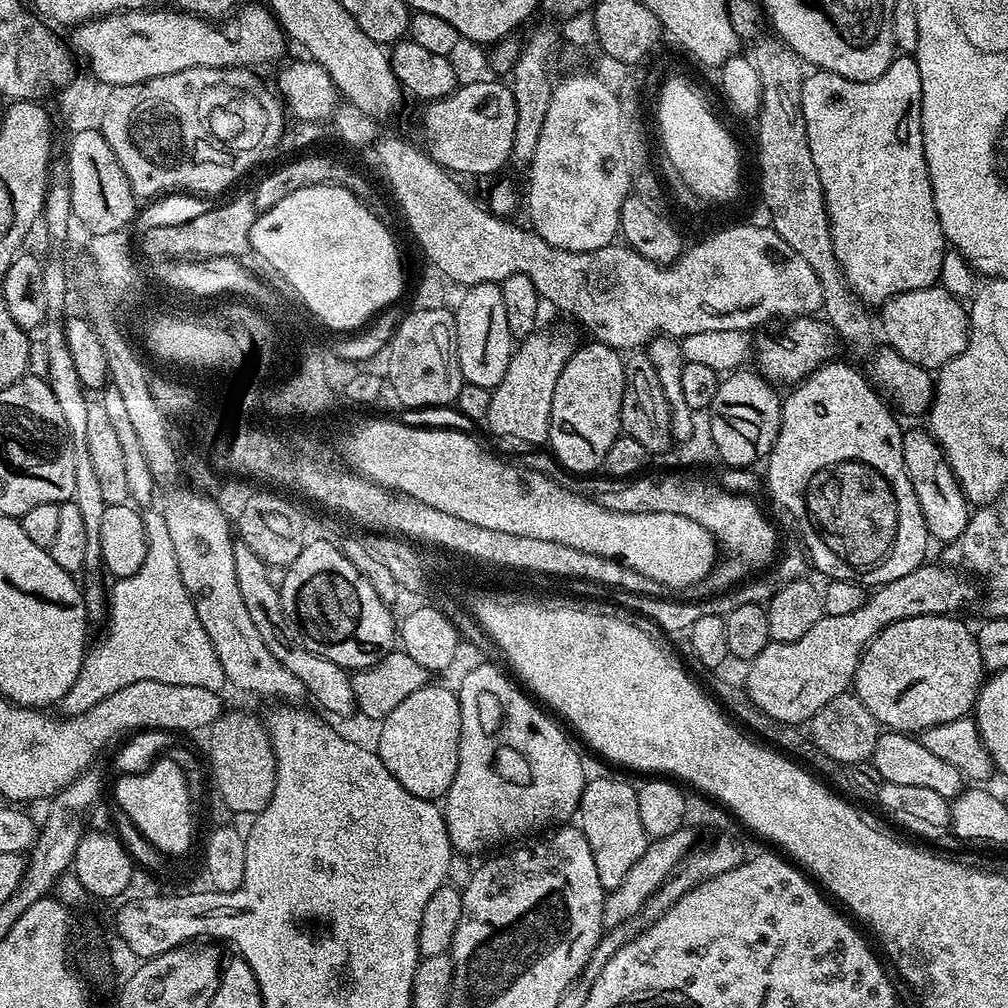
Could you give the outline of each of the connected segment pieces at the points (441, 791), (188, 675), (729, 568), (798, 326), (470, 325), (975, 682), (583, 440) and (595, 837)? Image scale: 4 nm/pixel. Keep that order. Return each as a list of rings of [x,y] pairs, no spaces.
[[[429,682],[423,684],[414,694],[410,694],[403,702],[398,702],[386,718],[379,721],[380,737],[374,743],[380,761],[394,774],[394,778],[402,786],[402,790],[410,790],[414,798],[422,798],[433,802],[439,801],[450,790],[450,782],[454,782],[454,770],[458,770],[458,750],[462,734],[462,710],[460,697],[455,691],[443,688],[440,684]]]
[[[146,508],[141,511],[143,528],[146,530],[147,550],[142,566],[134,574],[119,577],[108,594],[106,608],[106,634],[85,653],[82,670],[73,687],[64,695],[65,715],[76,717],[88,712],[98,702],[104,701],[110,694],[116,693],[123,686],[136,681],[156,681],[164,685],[194,686],[200,689],[221,691],[227,680],[218,656],[214,653],[209,635],[198,619],[197,608],[193,604],[182,582],[178,570],[178,560],[174,555],[174,542],[171,541],[170,530],[167,529],[163,511]]]
[[[668,472],[665,476],[640,474],[625,488],[603,497],[603,504],[613,512],[669,512],[694,518],[716,539],[718,555],[716,564],[690,590],[696,598],[711,598],[727,594],[745,580],[765,571],[777,559],[776,528],[764,517],[764,512],[748,496],[740,492],[727,492],[720,484],[712,480],[703,480],[700,476],[687,476],[684,472]]]
[[[815,315],[798,316],[787,321],[788,324],[776,337],[764,336],[760,341],[754,344],[754,360],[756,356],[755,367],[760,375],[773,385],[788,384],[795,386],[800,381],[818,370],[823,364],[829,363],[836,352],[838,337],[832,331],[831,324]]]
[[[486,283],[474,284],[464,293],[460,305],[454,308],[458,362],[467,383],[491,390],[502,382],[514,351],[510,326],[506,326],[506,306],[502,306],[502,290],[499,283]]]
[[[955,615],[919,616],[887,624],[869,642],[856,667],[854,694],[870,710],[877,725],[893,732],[919,734],[930,726],[954,722],[954,718],[969,715],[976,707],[976,696],[986,679],[982,654],[978,654],[975,631],[967,628]]]
[[[589,342],[581,348],[577,347],[572,357],[564,364],[562,374],[558,378],[558,386],[554,386],[554,402],[550,410],[550,430],[548,444],[554,455],[560,459],[564,468],[572,472],[592,472],[599,469],[606,458],[606,450],[614,446],[617,436],[621,435],[620,411],[622,410],[622,394],[624,393],[625,357],[610,345]]]
[[[600,776],[597,780],[589,779],[582,790],[578,827],[586,842],[590,842],[590,854],[594,854],[594,866],[598,869],[598,882],[602,882],[605,890],[622,886],[630,866],[634,866],[634,862],[646,854],[650,843],[638,814],[636,789],[635,783],[627,784],[612,776]]]

